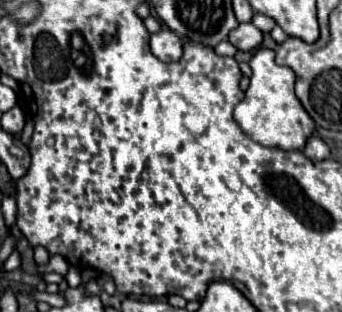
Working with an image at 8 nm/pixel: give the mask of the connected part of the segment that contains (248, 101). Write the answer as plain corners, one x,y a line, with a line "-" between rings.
259,47
251,61
251,83
245,91
245,99
235,107
235,121
241,131
253,141
267,147
285,147
285,149
303,149
305,141
313,133
313,119
309,119
307,111
301,107
293,85
295,75
289,67
281,67
275,63
275,51
267,47

